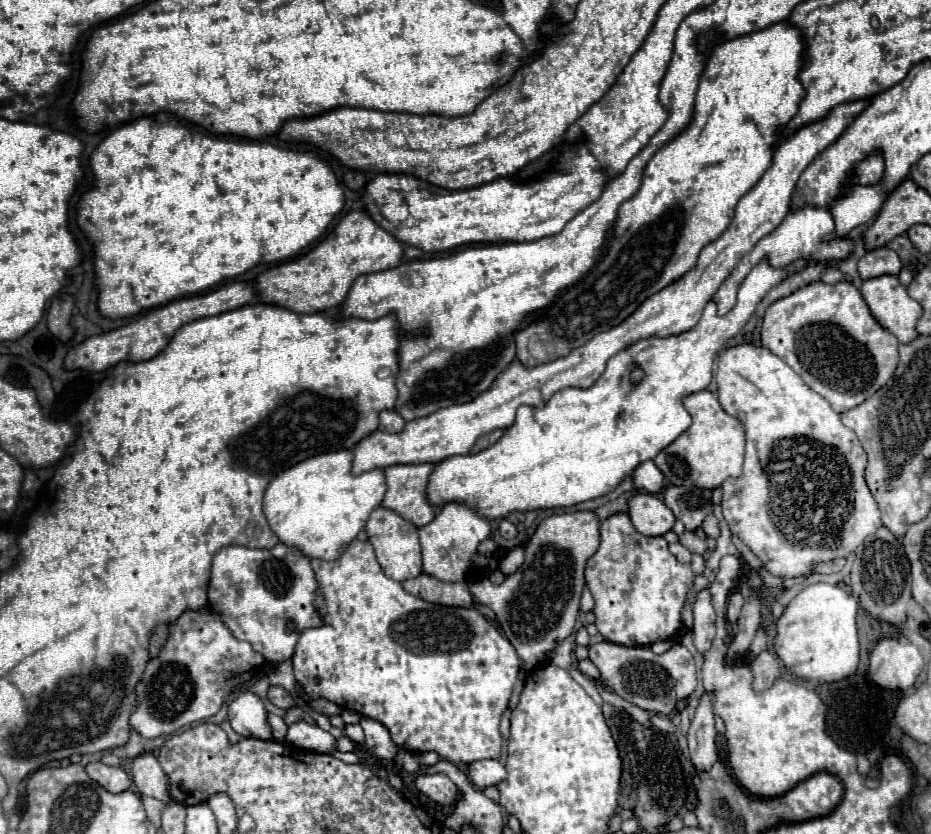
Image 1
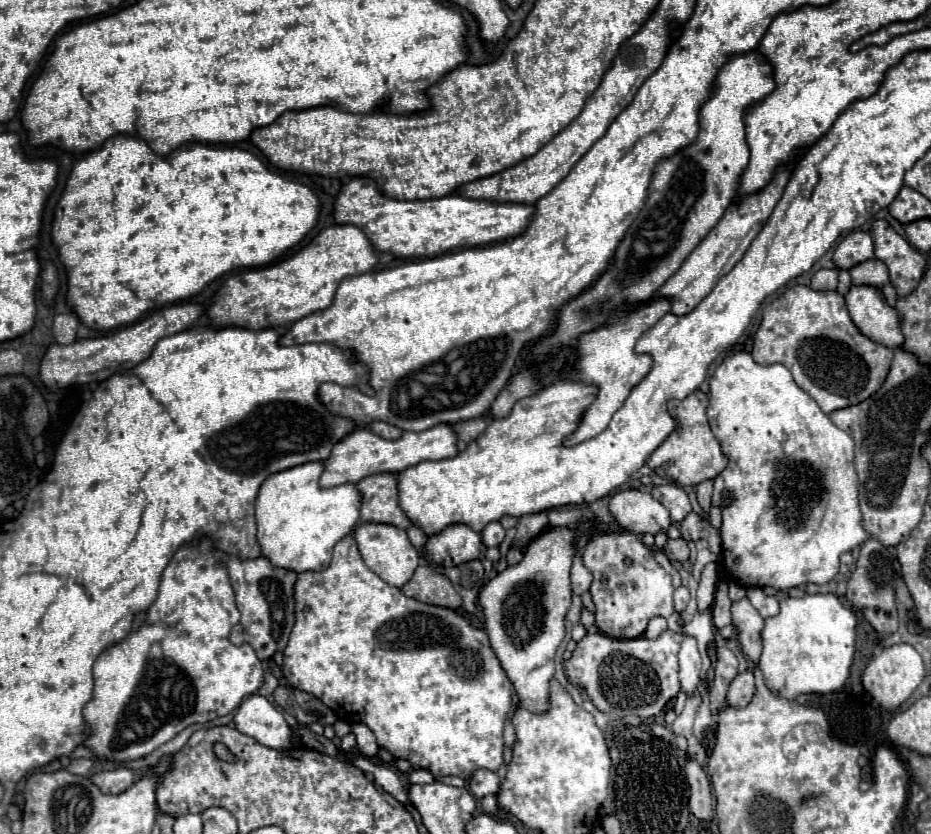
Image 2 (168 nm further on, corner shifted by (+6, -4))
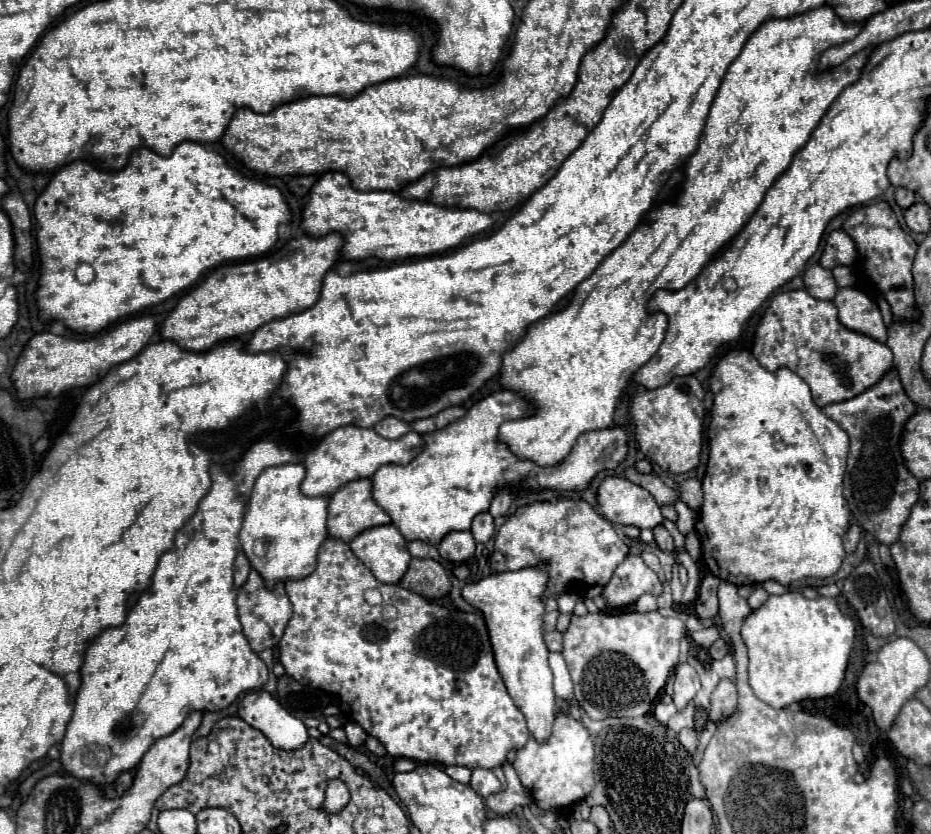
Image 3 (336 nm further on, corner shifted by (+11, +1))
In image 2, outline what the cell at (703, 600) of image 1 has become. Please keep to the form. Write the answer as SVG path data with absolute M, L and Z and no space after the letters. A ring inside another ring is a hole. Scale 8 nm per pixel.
M686 635L680 649L680 685L686 695L692 695L692 691L700 685L700 667L702 659L698 653L698 641L692 635Z

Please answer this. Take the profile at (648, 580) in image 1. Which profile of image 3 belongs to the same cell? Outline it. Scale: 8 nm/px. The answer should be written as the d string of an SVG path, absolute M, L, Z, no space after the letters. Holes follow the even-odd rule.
M629 554L615 570L611 582L603 588L603 596L613 608L627 608L645 594L661 594L659 576L641 560L641 556Z

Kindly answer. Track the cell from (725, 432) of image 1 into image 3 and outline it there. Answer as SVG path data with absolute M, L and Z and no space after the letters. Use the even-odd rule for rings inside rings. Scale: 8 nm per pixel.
M675 376L667 386L647 390L637 386L637 392L631 400L631 422L635 426L635 440L639 450L663 470L671 474L689 472L699 464L701 444L703 444L703 396L705 390L701 382L689 376Z

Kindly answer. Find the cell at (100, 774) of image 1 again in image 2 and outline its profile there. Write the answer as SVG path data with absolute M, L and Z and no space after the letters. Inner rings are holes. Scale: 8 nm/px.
M116 767L116 769L110 769L110 771L94 773L90 777L90 781L94 781L94 785L98 785L98 789L102 793L118 795L118 793L126 791L134 783L134 773L128 767Z

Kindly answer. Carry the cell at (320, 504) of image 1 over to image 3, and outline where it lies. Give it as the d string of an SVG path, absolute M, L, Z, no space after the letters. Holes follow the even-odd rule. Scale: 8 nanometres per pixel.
M301 462L265 468L255 480L247 504L239 538L251 568L261 574L267 588L273 588L279 580L285 582L309 576L309 572L317 566L317 550L327 538L329 498L305 496L299 490L303 478L305 466Z

